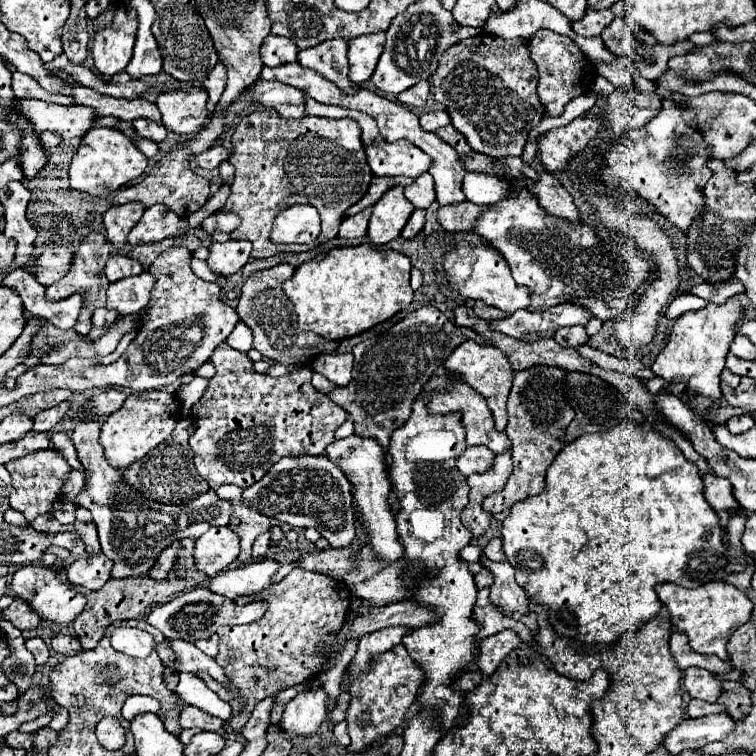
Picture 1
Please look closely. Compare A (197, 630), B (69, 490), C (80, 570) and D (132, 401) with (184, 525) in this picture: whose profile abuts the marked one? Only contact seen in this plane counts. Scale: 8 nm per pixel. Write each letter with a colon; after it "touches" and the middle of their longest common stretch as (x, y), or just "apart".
A: apart
B: touches (83, 489)
C: touches (111, 561)
D: touches (103, 449)

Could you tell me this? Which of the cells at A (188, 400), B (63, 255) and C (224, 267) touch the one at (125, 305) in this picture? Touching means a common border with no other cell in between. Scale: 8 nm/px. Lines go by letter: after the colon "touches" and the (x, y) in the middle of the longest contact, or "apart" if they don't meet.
A: apart
B: apart
C: apart

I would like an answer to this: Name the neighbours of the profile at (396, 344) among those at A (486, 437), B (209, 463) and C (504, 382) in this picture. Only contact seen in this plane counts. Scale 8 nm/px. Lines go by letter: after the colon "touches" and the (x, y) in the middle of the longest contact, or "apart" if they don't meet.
A: touches (426, 382)
B: touches (337, 404)
C: touches (462, 343)

